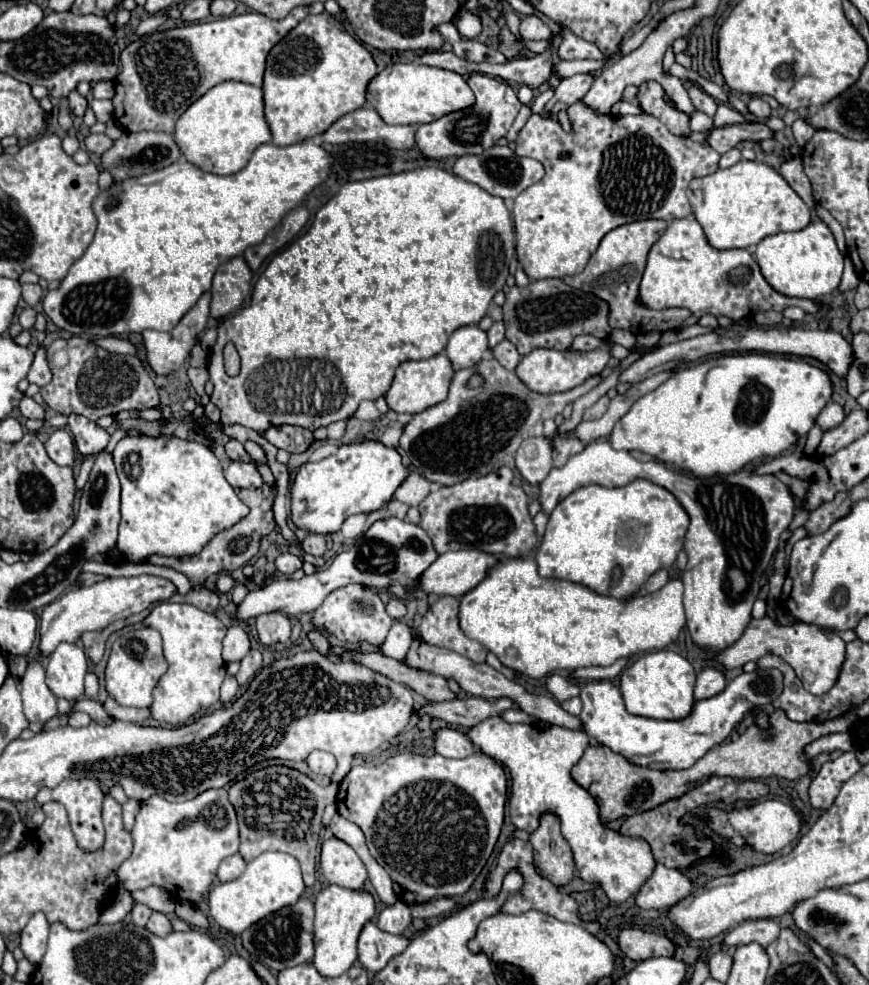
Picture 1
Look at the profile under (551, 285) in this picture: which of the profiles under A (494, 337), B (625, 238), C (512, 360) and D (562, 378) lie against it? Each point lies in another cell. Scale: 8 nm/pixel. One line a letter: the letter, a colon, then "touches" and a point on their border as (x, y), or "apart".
A: touches (504, 328)
B: touches (595, 296)
C: touches (513, 346)
D: touches (545, 348)

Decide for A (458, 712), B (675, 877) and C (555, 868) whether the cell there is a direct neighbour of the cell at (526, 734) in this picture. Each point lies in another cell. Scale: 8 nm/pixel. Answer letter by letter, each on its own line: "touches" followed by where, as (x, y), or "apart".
A: touches (482, 720)
B: touches (645, 879)
C: touches (560, 835)

